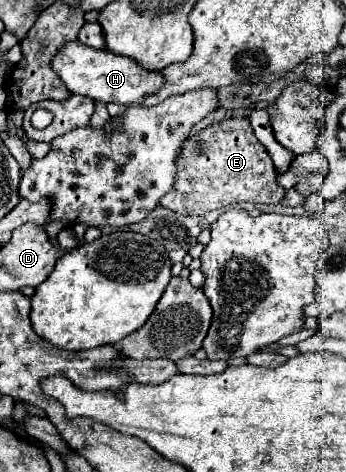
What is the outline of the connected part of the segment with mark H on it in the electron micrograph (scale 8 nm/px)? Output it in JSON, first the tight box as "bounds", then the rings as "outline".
{"bounds":[52,41,164,105],"outline":[[[70,41],[62,49],[58,49],[58,53],[52,59],[52,69],[58,73],[58,77],[64,81],[70,93],[86,95],[94,101],[104,101],[104,103],[134,105],[140,103],[146,95],[158,91],[164,83],[160,73],[150,73],[138,67],[136,61],[128,57],[114,55],[104,49],[92,49],[78,41]]]}

